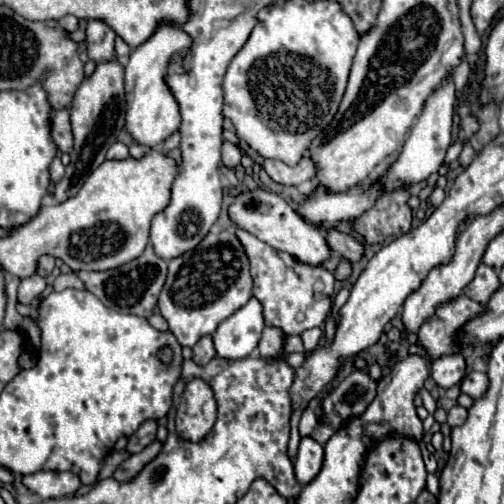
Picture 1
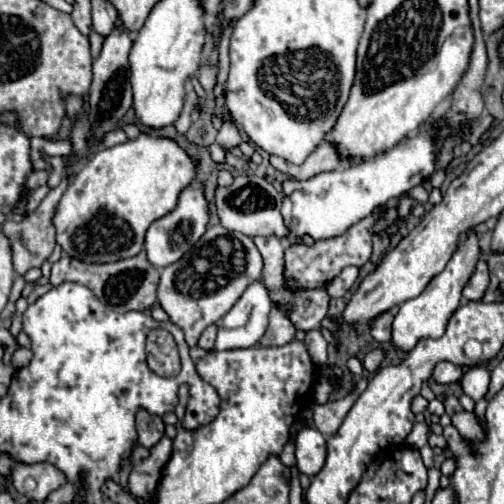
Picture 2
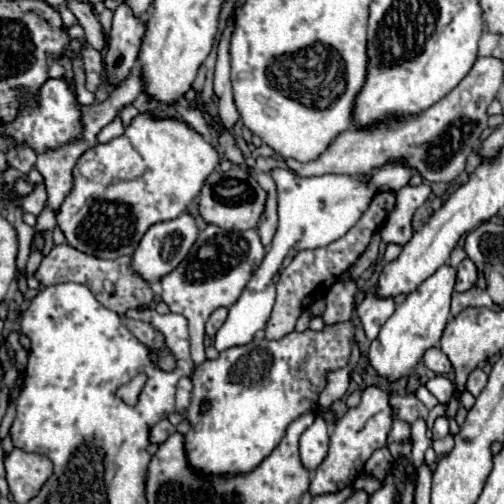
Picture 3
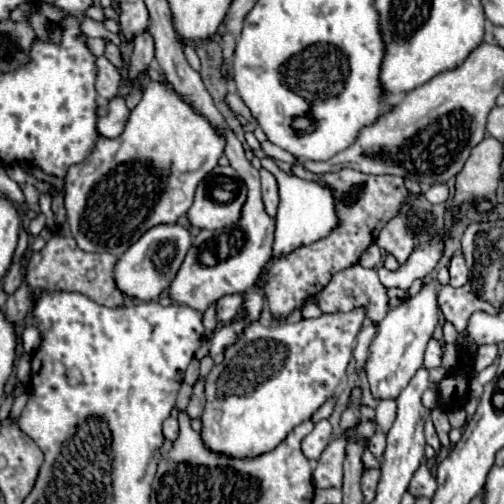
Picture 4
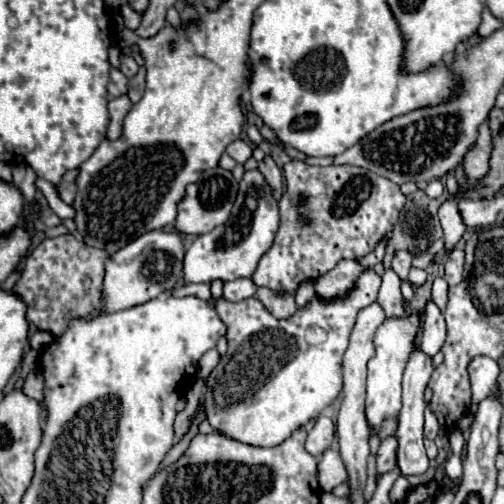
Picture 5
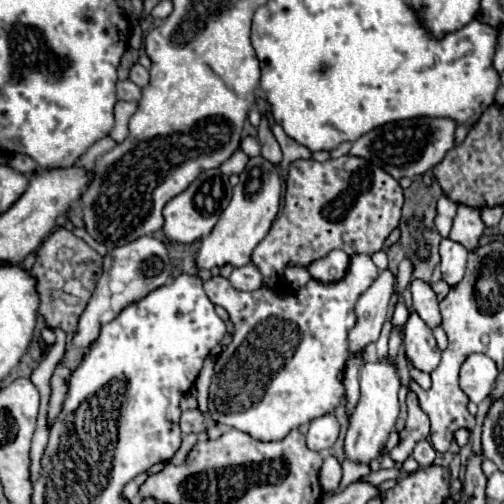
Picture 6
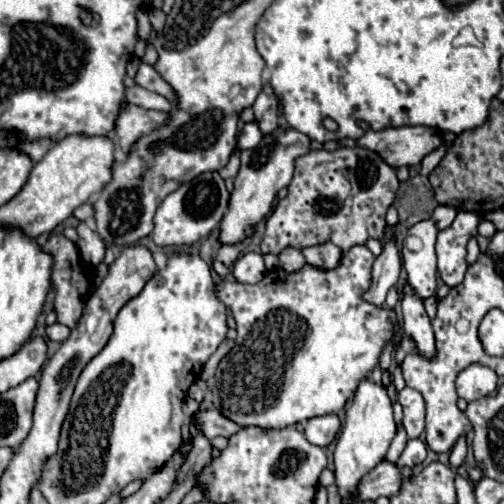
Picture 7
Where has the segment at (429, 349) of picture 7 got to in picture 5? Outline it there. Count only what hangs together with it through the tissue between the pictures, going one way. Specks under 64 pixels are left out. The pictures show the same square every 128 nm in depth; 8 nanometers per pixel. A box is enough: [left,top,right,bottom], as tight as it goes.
[396,350,432,476]

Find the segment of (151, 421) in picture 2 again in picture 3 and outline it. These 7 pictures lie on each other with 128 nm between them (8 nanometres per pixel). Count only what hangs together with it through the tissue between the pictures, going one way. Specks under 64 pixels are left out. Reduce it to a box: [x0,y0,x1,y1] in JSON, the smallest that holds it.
[116,374,176,444]

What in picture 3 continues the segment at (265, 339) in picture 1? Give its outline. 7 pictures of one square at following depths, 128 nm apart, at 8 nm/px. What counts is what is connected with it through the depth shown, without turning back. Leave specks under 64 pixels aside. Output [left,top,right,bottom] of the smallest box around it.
[264,192,396,340]

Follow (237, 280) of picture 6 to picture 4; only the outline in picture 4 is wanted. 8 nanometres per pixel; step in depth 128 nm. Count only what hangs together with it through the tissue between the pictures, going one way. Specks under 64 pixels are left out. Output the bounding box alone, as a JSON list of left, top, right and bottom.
[216,296,242,322]

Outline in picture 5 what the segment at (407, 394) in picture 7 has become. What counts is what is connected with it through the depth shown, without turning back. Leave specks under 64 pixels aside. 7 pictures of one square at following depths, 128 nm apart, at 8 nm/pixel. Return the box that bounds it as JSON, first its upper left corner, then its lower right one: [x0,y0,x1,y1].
[376,408,440,476]

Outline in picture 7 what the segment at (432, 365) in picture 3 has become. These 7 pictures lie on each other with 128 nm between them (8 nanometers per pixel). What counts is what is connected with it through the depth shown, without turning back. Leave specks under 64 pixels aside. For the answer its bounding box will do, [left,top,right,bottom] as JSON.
[402,220,436,300]

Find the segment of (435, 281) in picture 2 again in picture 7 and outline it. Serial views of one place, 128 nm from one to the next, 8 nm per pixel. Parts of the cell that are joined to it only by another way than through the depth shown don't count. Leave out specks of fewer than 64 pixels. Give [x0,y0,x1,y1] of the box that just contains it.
[334,378,396,498]

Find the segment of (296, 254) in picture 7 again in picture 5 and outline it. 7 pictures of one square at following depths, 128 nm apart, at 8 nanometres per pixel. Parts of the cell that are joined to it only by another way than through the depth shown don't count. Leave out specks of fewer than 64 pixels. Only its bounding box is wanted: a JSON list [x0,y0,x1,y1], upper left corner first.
[294,282,316,308]

